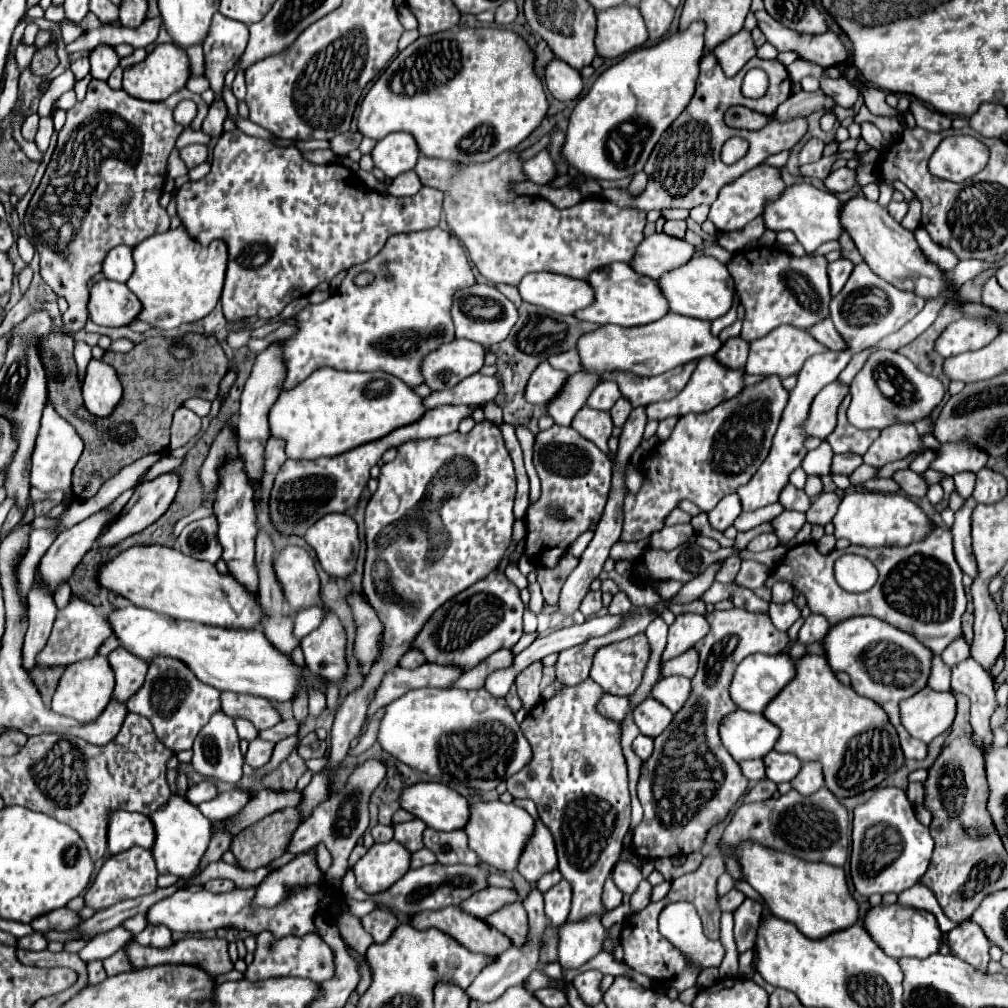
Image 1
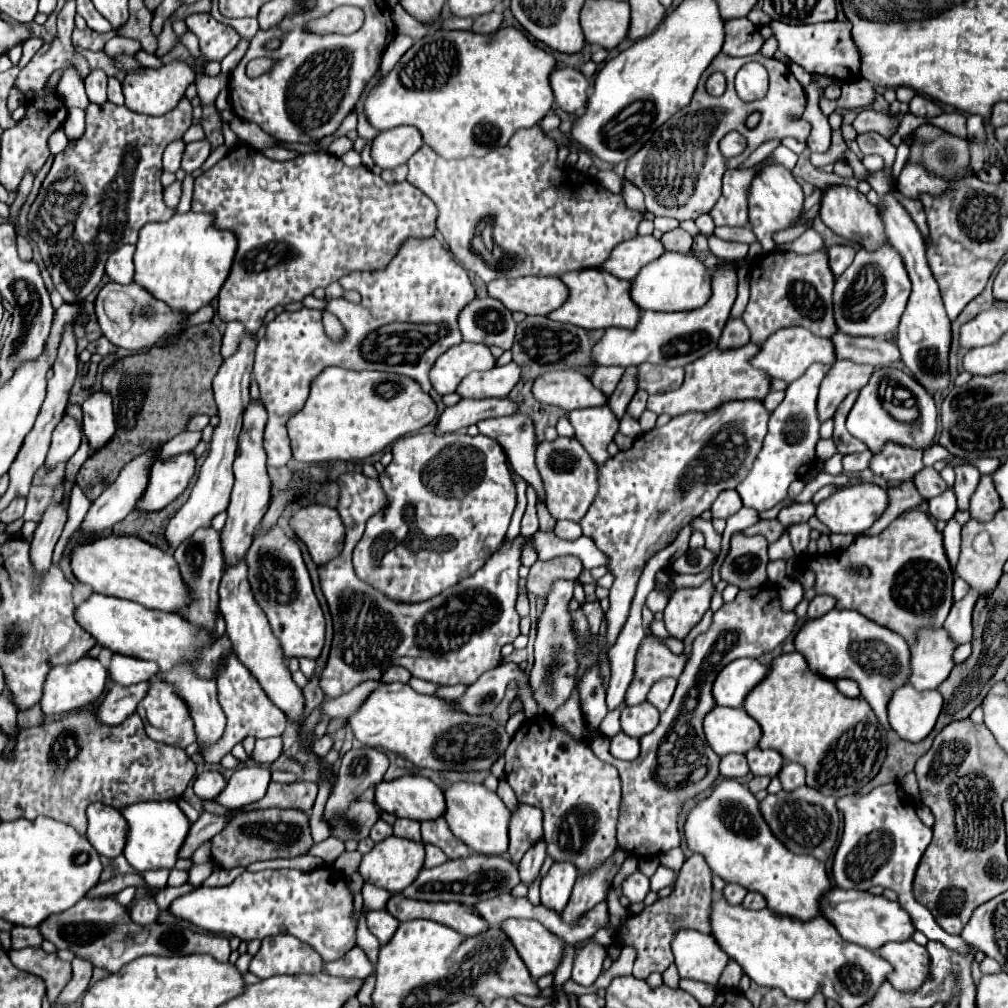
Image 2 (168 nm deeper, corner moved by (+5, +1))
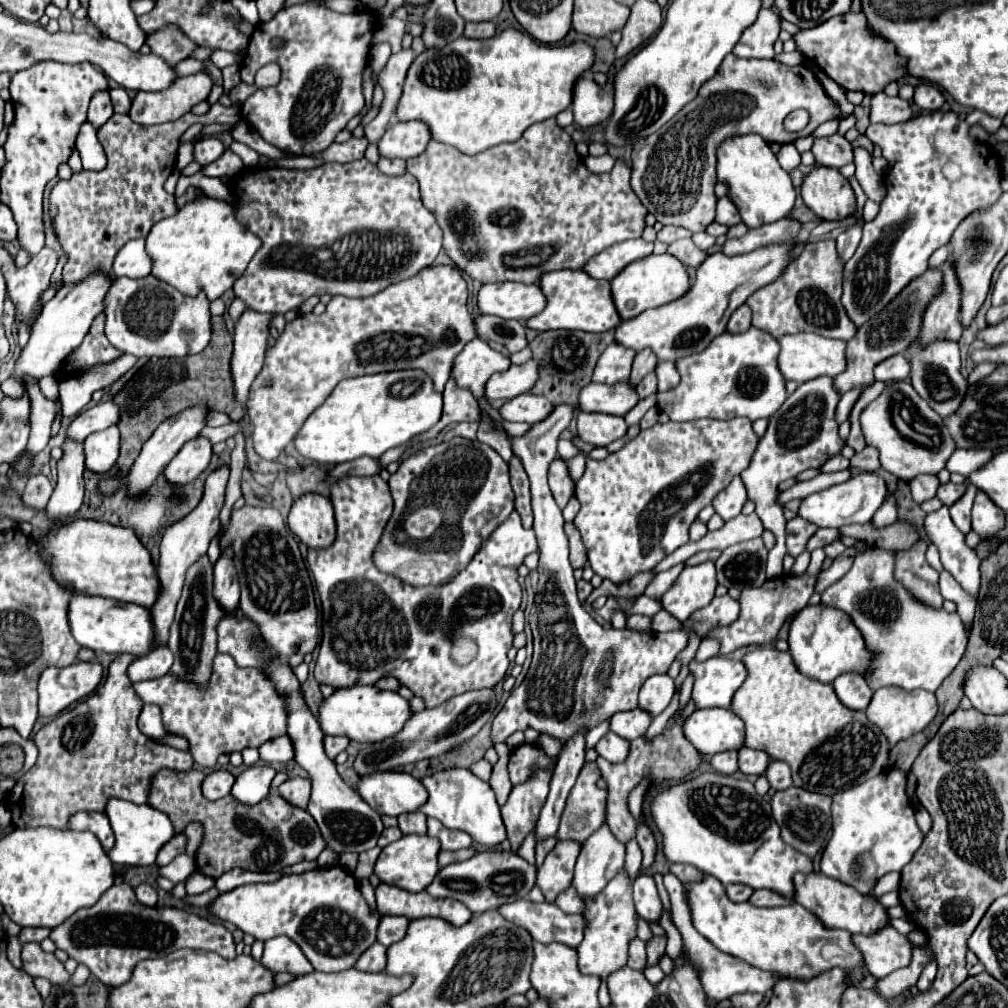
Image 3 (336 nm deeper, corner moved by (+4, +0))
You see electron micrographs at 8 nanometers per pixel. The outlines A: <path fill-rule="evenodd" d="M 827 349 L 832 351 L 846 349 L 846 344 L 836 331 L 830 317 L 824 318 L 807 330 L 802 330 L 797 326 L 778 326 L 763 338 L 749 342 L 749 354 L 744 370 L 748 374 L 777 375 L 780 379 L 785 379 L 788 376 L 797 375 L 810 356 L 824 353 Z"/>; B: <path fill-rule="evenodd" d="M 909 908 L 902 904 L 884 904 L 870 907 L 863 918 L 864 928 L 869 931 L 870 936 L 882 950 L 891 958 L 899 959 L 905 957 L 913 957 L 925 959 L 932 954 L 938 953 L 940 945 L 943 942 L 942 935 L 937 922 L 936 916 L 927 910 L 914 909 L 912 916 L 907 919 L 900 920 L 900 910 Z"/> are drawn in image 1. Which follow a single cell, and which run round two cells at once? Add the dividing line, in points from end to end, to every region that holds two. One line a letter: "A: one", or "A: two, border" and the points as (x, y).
A: two, border (807, 330), (817, 340), (826, 349)
B: one

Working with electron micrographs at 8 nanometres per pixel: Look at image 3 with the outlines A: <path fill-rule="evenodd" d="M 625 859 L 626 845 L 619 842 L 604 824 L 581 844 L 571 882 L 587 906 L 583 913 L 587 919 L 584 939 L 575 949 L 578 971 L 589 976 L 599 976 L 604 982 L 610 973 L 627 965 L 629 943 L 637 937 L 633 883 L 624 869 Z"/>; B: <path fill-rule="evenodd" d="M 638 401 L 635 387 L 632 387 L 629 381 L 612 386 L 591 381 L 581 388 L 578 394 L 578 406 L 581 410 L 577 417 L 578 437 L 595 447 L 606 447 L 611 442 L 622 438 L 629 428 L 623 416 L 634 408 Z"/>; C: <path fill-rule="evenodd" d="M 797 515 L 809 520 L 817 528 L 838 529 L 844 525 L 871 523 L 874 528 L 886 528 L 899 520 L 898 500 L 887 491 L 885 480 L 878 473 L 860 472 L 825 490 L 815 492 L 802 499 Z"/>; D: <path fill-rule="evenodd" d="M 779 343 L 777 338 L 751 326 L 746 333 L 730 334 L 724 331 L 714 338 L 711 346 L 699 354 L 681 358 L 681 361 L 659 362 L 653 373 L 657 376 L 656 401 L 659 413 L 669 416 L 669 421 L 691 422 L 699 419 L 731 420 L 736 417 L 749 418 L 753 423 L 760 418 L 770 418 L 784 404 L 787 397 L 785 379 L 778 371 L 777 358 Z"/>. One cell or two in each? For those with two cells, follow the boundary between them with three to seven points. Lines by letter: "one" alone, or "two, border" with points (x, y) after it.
A: two, border (623, 869), (599, 893), (585, 901)
B: two, border (581, 412), (603, 412), (622, 417)
C: two, border (887, 491), (884, 501), (873, 513), (871, 522)
D: two, border (676, 363), (675, 367), (680, 376), (679, 382), (674, 387), (657, 392)

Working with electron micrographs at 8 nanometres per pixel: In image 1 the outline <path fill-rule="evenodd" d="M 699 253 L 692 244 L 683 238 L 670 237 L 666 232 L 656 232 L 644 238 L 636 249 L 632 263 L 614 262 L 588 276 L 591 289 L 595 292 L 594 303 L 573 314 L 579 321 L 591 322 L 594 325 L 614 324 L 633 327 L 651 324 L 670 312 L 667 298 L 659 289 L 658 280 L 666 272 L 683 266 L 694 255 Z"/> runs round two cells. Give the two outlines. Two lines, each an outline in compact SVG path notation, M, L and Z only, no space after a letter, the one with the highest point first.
M664 231L656 232L640 243L630 266L637 274L659 280L663 274L683 266L698 253L699 250L683 238L670 237Z
M614 262L599 270L594 270L587 279L595 292L594 303L573 314L579 321L591 322L594 325L614 324L616 326L633 327L651 324L670 312L667 298L659 289L658 280L637 274L627 262Z

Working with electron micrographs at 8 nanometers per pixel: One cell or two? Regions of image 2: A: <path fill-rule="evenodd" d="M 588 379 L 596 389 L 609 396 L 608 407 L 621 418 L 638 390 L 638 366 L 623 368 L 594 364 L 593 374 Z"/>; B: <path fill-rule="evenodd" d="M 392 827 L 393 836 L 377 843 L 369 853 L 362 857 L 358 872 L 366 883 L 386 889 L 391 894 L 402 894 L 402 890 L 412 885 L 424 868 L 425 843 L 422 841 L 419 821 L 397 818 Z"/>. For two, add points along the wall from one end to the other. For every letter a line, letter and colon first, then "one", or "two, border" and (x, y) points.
A: two, border (625, 368), (618, 382), (609, 396)
B: two, border (394, 834), (399, 837), (421, 841)

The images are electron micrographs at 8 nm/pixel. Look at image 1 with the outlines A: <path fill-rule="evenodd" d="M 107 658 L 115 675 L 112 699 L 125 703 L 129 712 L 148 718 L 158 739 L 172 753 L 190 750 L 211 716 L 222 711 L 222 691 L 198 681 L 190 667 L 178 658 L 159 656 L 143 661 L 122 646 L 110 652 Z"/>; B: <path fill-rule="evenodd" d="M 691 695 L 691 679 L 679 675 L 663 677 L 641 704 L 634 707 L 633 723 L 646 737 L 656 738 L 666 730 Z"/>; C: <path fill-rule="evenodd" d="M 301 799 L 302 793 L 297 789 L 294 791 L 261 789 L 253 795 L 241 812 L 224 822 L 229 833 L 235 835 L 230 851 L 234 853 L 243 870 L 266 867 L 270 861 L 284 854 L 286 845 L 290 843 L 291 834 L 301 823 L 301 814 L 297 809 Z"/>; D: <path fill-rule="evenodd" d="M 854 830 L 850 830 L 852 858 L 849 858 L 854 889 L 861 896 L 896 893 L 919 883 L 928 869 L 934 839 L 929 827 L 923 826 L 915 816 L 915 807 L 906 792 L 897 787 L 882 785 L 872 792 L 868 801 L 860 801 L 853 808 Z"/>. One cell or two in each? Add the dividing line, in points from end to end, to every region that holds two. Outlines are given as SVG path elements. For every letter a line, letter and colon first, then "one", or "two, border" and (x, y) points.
A: two, border (149, 661), (140, 687), (124, 702)
B: two, border (650, 695), (663, 705), (675, 714)
C: two, border (296, 807), (288, 806), (271, 811), (235, 835)
D: one

